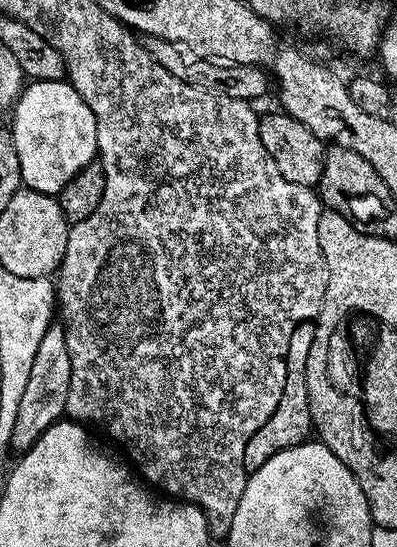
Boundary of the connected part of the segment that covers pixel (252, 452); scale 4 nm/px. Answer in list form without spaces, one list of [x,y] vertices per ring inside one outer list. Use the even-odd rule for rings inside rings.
[[[303,321],[294,327],[294,335],[290,335],[290,347],[286,351],[286,387],[282,387],[282,399],[278,399],[274,415],[270,415],[270,419],[254,431],[250,443],[246,443],[245,469],[251,471],[262,467],[262,463],[266,463],[266,459],[274,459],[278,451],[303,445],[313,436],[310,397],[306,395],[306,355],[310,355],[310,347],[314,344],[317,344],[317,328],[312,321]]]

